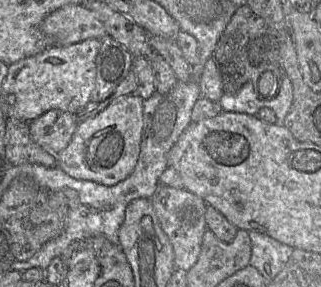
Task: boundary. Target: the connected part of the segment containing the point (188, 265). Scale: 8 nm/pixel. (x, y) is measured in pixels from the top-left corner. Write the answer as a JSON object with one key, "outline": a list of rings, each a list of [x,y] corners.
{"outline":[[[160,183],[150,200],[160,226],[173,246],[176,270],[190,270],[198,260],[202,238],[208,229],[205,220],[206,202],[184,188],[177,189]]]}

